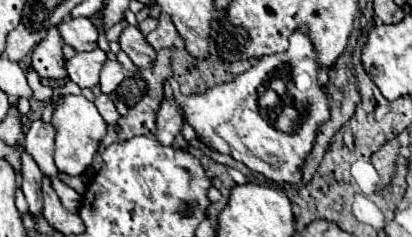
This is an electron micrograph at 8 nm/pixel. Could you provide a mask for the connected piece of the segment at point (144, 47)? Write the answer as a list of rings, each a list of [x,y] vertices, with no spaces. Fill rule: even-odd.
[[[135,26],[123,28],[119,36],[119,46],[139,68],[149,68],[151,60],[155,58],[155,50],[147,44],[147,40],[141,36],[141,32]]]

